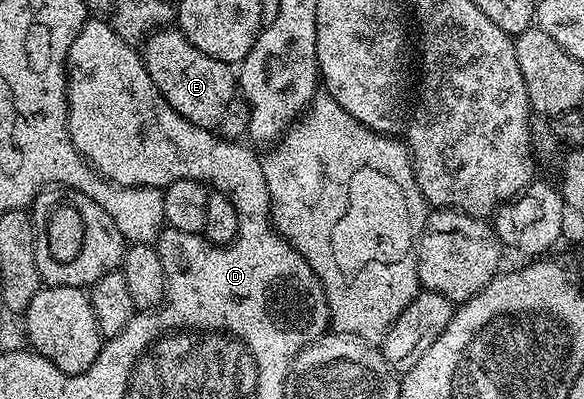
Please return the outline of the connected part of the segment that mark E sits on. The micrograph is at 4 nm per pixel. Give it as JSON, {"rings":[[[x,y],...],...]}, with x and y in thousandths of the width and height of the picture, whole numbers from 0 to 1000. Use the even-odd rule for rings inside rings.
{"rings":[[[301,65],[269,70],[245,110],[247,163],[277,246],[284,246],[312,296],[332,306],[332,316],[375,323],[389,266],[408,241],[408,201],[399,173],[373,145],[360,145],[360,135],[346,135]]]}

